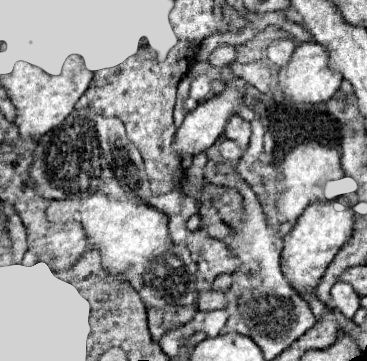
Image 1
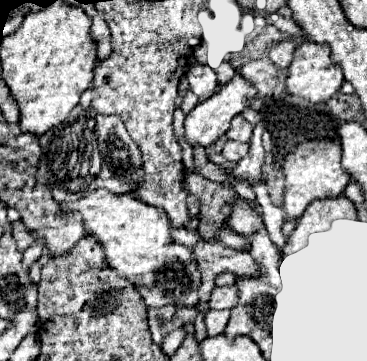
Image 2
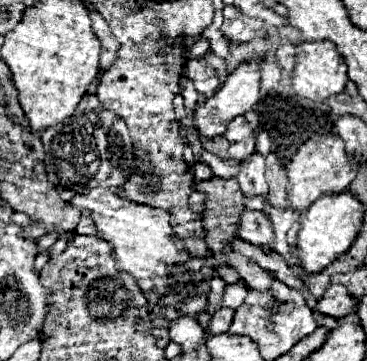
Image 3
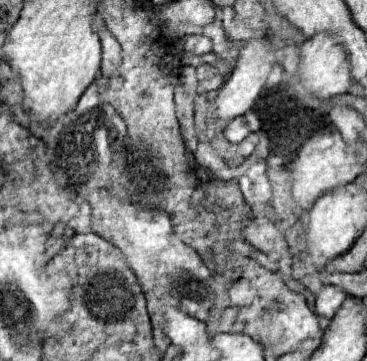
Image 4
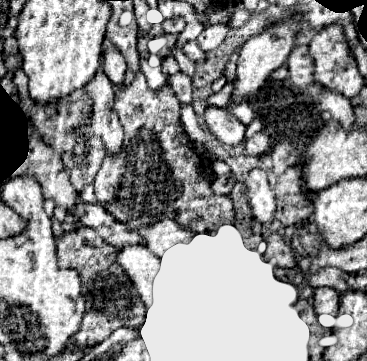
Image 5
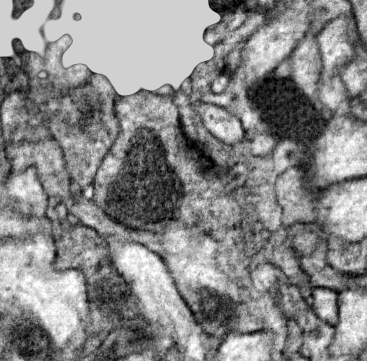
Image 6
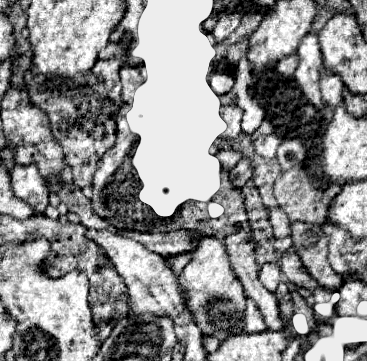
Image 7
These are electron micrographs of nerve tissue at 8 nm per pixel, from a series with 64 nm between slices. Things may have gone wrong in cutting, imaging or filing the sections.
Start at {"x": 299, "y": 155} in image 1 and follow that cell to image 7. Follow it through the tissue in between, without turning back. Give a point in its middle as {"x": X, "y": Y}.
{"x": 353, "y": 148}

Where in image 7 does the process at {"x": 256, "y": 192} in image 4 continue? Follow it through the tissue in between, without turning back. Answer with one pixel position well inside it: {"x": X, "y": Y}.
{"x": 280, "y": 224}

